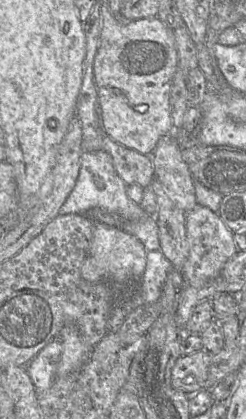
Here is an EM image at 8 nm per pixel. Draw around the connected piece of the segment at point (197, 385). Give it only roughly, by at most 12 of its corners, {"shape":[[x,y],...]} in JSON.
{"shape":[[212,354],[181,355],[173,386],[192,396],[205,388]]}

